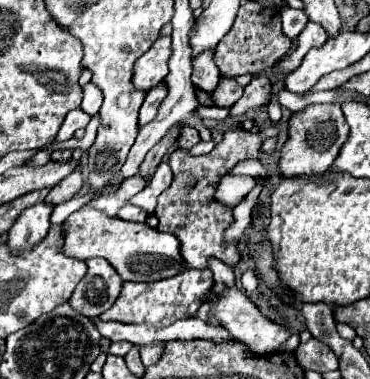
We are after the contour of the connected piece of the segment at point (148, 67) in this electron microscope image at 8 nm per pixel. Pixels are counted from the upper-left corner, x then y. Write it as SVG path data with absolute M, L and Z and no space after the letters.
M161 36L137 62L133 82L141 90L151 90L159 82L165 80L169 72L169 56L171 56L171 36Z

